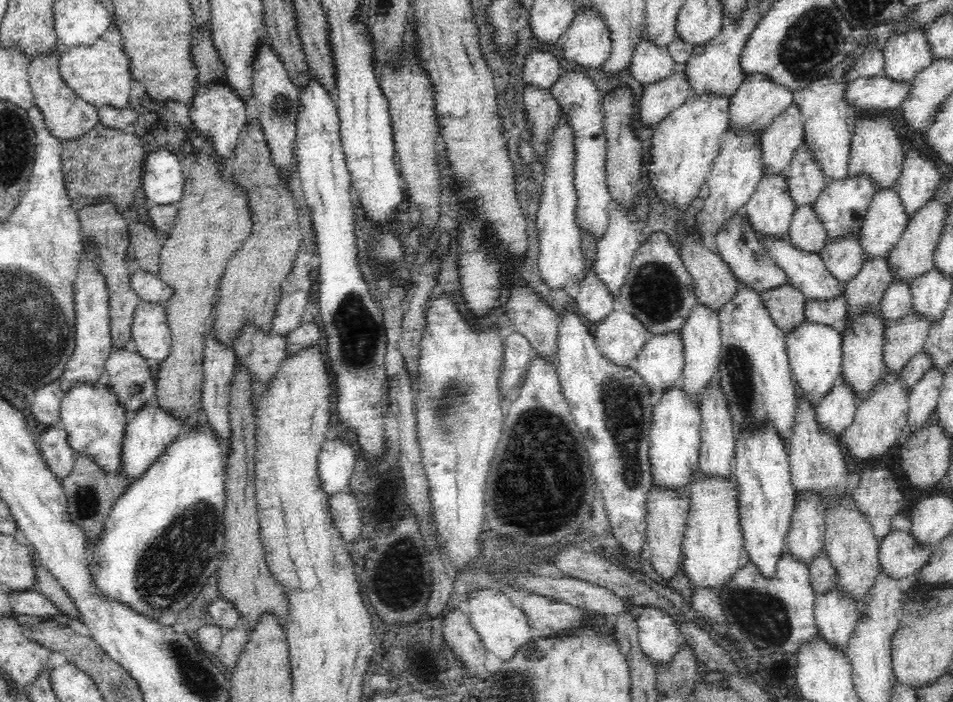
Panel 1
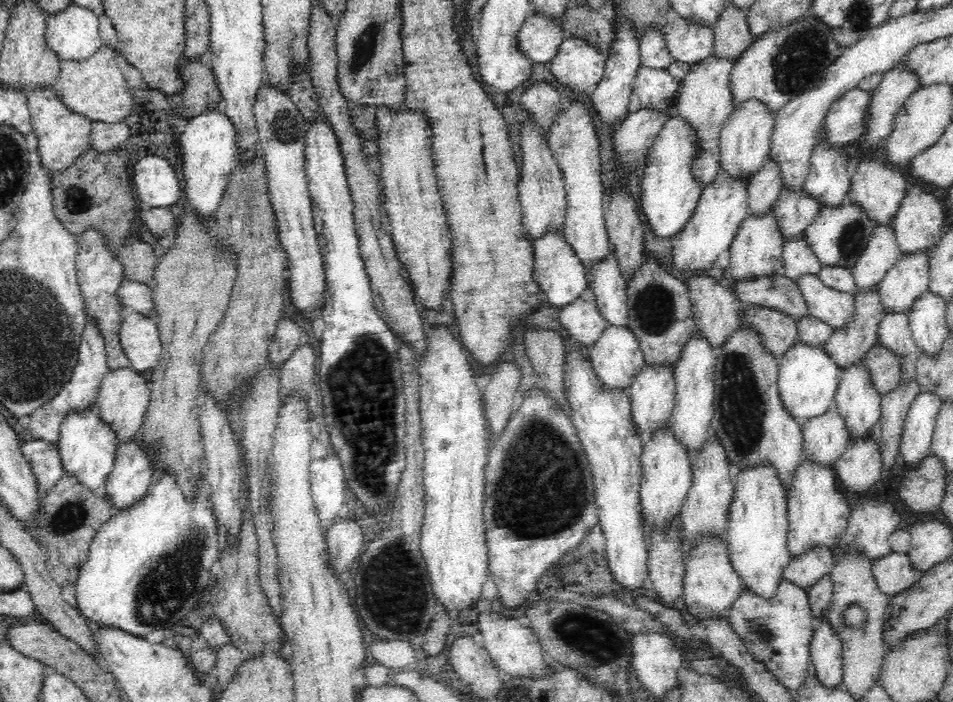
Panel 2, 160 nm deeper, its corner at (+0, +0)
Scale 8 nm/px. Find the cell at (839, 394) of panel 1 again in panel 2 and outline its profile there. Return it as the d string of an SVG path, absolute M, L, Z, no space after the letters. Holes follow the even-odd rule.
M836 407L820 416L806 419L802 431L803 455L817 464L835 464L851 440L846 419Z

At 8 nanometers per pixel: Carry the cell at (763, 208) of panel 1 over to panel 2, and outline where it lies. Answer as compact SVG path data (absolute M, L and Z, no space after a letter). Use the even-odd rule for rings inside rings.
M774 208L762 211L759 215L748 215L741 221L740 228L736 231L736 236L731 242L729 262L723 270L725 282L732 287L736 279L768 275L776 271L783 272L784 243L782 227L778 225Z

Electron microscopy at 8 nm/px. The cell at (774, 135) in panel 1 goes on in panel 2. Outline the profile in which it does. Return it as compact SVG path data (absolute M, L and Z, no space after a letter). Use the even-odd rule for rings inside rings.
M768 154L749 180L748 215L759 215L762 211L774 208L782 187L782 167Z

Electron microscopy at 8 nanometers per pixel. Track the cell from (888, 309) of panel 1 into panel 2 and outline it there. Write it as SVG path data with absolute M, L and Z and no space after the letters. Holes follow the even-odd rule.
M888 311L882 315L877 328L877 339L882 345L899 353L903 360L902 380L907 381L915 374L915 360L918 346L913 341L912 329L909 325L908 311Z

